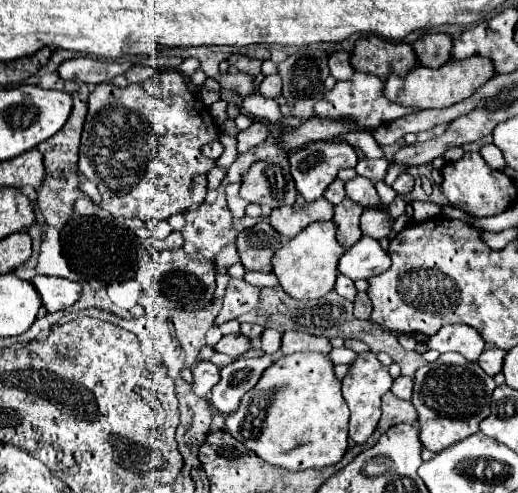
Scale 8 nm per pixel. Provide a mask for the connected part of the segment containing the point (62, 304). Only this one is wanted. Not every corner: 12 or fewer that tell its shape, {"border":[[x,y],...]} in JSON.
{"border":[[63,277],[31,279],[49,313],[71,307],[81,285]]}

